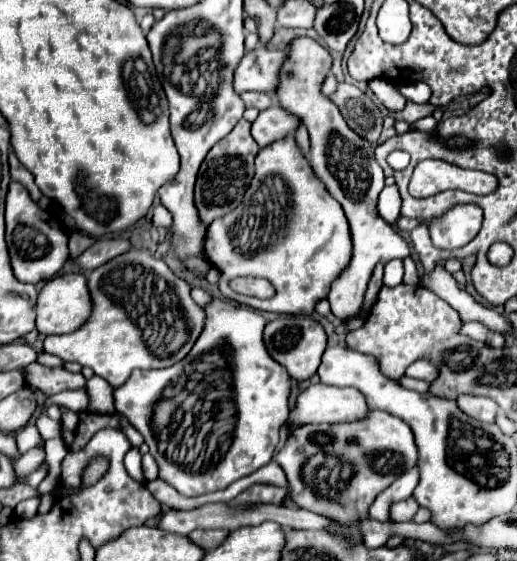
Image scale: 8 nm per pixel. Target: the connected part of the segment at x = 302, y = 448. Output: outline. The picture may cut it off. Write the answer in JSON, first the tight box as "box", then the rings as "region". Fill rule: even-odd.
{"box":[276,411,418,545],"region":[[[370,411],[362,421],[302,425],[288,435],[276,461],[286,471],[290,499],[334,521],[336,527],[328,531],[358,545],[364,541],[360,523],[368,519],[368,507],[382,489],[418,465],[418,449],[410,425],[386,411]]]}

